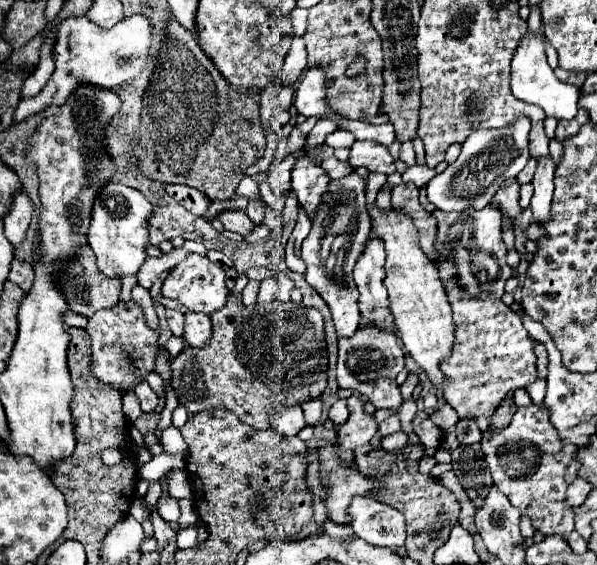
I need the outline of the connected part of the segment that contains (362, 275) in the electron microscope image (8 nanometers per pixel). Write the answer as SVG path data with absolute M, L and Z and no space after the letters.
M370 237L354 267L354 281L360 291L362 319L374 319L374 323L386 323L386 329L394 327L390 315L390 303L386 287L382 285L384 271L384 243L380 237Z

